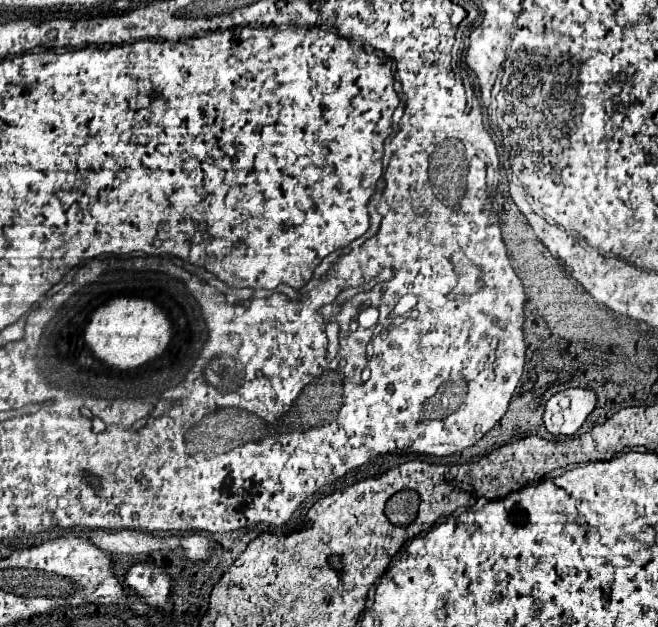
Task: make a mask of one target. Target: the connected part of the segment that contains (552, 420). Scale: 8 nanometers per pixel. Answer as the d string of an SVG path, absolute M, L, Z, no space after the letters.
M567 388L553 394L545 404L545 428L555 436L575 434L595 408L595 400L595 394L583 388Z

